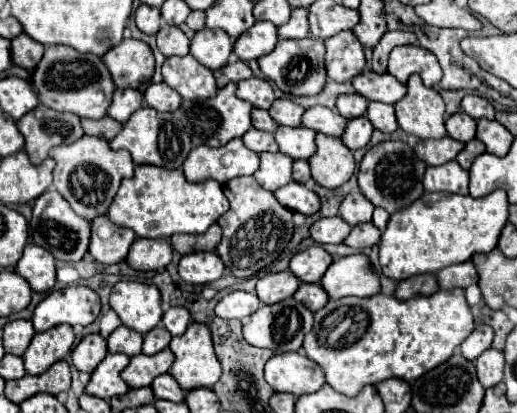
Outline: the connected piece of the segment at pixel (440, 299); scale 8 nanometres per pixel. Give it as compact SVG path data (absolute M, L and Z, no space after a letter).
M461 287L451 291L439 289L429 297L413 297L409 301L399 301L393 295L383 293L371 295L367 299L363 297L329 299L329 303L315 313L315 325L305 335L303 351L311 361L315 361L325 371L327 383L333 389L353 397L365 385L377 385L391 377L413 381L425 375L429 369L445 363L455 353L455 349L465 341L465 337L471 335L473 329L475 329L473 315L465 301L465 291Z

